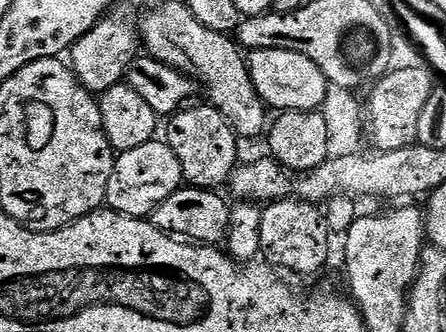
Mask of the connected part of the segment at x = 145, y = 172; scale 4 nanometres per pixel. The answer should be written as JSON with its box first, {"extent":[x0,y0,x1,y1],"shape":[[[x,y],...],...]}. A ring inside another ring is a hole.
{"extent":[106,139,184,219],"shape":[[[153,139],[142,143],[142,147],[134,147],[117,156],[110,183],[106,187],[106,205],[114,213],[148,219],[159,205],[166,203],[166,199],[170,199],[170,195],[174,195],[184,184],[178,155],[174,155],[167,140]]]}

